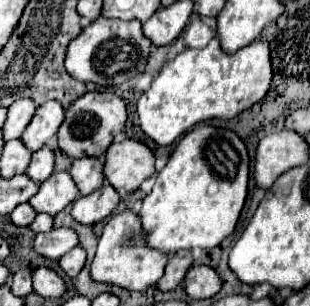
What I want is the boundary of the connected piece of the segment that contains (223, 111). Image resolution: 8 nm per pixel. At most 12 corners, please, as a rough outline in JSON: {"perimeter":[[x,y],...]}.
{"perimeter":[[214,37],[164,63],[138,99],[158,145],[264,99],[268,41]]}

